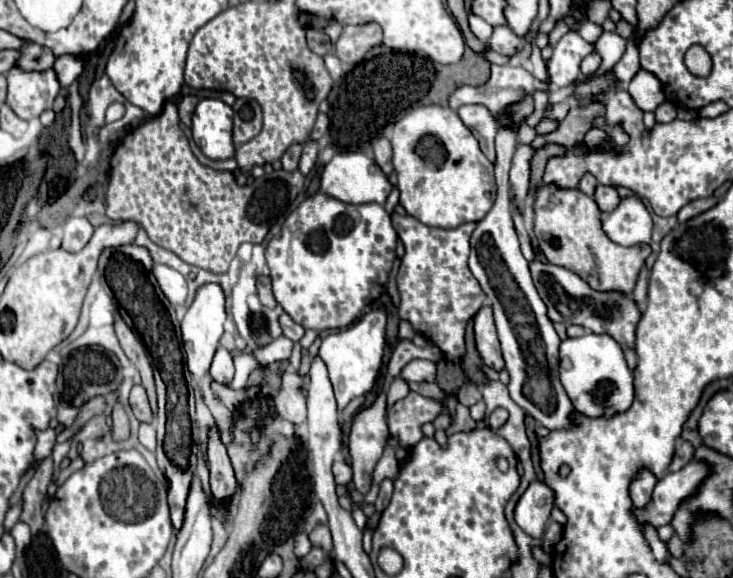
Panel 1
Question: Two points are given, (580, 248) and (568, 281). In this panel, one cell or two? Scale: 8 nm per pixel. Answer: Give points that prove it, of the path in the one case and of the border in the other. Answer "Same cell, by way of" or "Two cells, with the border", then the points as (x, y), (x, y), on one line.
Two cells, with the border (549, 263), (572, 270), (572, 272), (578, 274), (584, 282), (587, 282), (598, 292), (614, 291), (619, 292), (623, 297), (631, 297)

